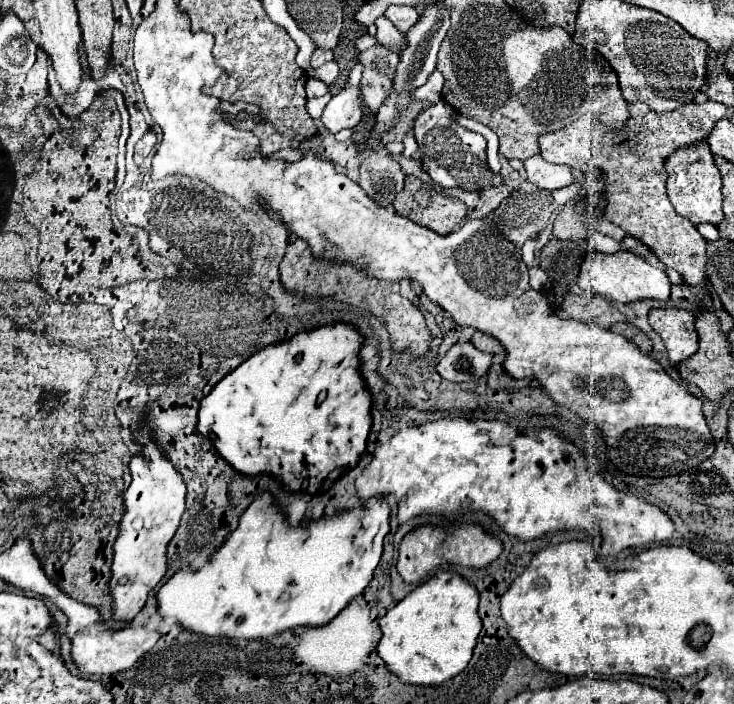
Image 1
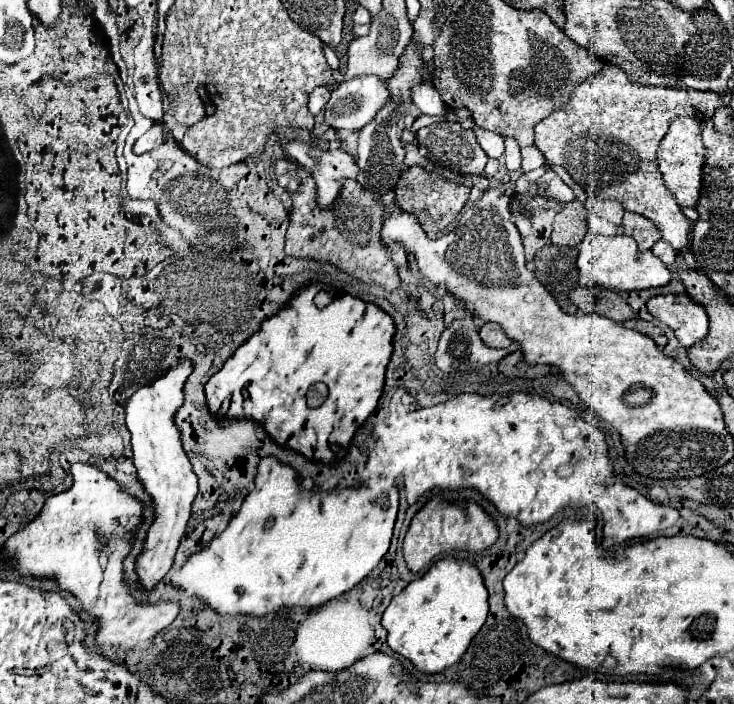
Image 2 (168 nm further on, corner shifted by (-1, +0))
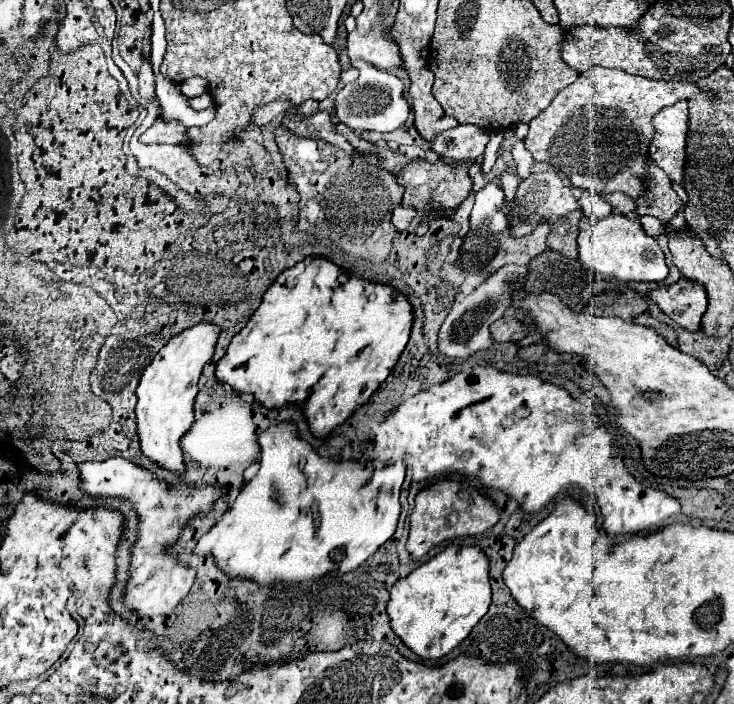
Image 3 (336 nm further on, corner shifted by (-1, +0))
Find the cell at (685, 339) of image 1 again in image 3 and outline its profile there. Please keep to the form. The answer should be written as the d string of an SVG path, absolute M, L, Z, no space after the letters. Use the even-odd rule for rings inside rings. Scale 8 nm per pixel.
M680 278L670 286L660 286L650 292L650 300L656 302L666 316L686 330L700 330L700 320L706 312L706 290L700 282Z

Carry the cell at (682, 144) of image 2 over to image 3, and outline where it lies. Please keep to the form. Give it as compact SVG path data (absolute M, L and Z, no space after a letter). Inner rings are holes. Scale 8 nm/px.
M684 100L662 108L654 118L654 138L650 140L648 156L670 176L682 184L684 170L684 138L688 132L688 104Z

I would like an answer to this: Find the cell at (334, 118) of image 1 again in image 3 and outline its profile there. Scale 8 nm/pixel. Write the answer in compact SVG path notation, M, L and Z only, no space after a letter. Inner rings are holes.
M362 64L360 76L358 80L354 80L352 84L346 84L338 94L336 94L336 116L340 122L348 124L354 132L364 132L364 130L376 130L376 132L392 132L396 128L400 128L408 114L410 114L410 104L406 98L406 90L404 90L404 82L386 72L386 70L378 70L372 64Z

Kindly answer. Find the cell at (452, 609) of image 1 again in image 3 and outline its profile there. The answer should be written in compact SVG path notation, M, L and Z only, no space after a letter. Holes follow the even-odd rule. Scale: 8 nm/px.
M446 546L440 554L412 570L406 578L398 580L392 586L392 598L388 602L388 616L392 622L392 630L402 638L402 642L416 652L420 658L442 658L444 654L452 652L480 622L480 618L488 612L492 600L490 588L490 560L478 546Z

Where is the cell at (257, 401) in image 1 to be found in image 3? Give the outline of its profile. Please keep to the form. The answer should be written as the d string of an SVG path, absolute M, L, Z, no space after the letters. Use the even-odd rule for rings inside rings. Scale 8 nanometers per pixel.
M308 256L304 258L302 262L298 262L296 266L284 270L276 280L274 284L264 292L262 296L262 304L258 306L258 310L252 314L252 318L248 320L248 324L232 338L226 354L222 356L222 360L216 364L216 378L220 382L226 382L230 384L234 390L238 392L250 392L256 400L262 402L262 406L266 408L282 408L284 404L304 404L308 400L312 400L312 406L308 408L308 422L310 422L310 430L314 436L318 438L324 438L326 434L330 434L336 426L340 426L356 408L360 408L362 404L368 402L368 398L372 396L372 392L386 380L386 376L392 372L394 364L398 362L402 350L406 348L408 344L408 338L410 338L410 328L412 328L412 322L414 322L414 314L412 314L412 304L410 300L398 292L394 286L390 284L382 284L382 282L370 282L370 280L364 280L364 278L358 278L354 274L348 276L346 282L340 282L340 276L344 274L344 270L340 266L336 266L332 260L328 260L326 256Z

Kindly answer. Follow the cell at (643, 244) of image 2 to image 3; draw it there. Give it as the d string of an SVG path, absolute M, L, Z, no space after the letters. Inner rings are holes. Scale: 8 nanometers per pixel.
M650 158L646 164L648 164L648 180L644 184L644 194L636 200L638 204L636 214L638 216L650 214L662 222L668 222L682 208L684 202L672 190L672 182L666 176L666 172L660 170Z

